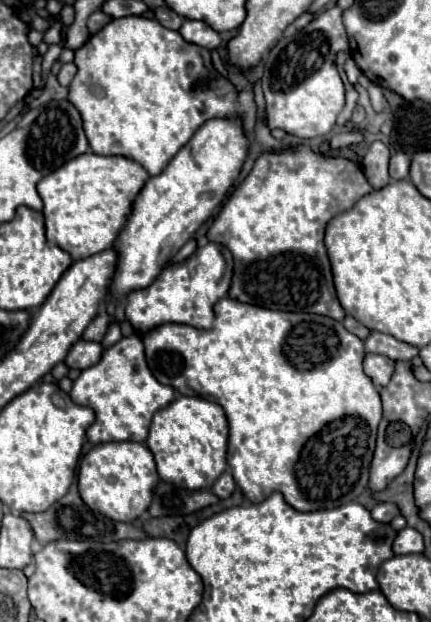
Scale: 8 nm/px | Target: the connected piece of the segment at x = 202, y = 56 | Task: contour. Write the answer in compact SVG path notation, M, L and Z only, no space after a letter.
M126 16L126 18L114 18L110 20L102 30L98 30L96 34L92 34L78 50L74 50L74 64L78 68L76 76L72 78L70 86L68 86L68 100L76 106L76 110L80 112L82 116L82 126L84 126L84 132L86 132L86 138L88 138L88 144L92 148L94 154L102 154L102 156L124 156L124 158L130 158L138 164L142 164L150 176L156 176L160 174L168 162L178 154L178 150L194 136L194 132L210 118L222 118L222 116L234 116L236 110L234 110L234 104L236 104L236 90L234 86L230 84L230 80L222 78L214 68L212 68L212 62L210 62L210 52L204 50L204 48L198 48L194 44L188 44L180 32L174 32L174 30L168 30L164 28L158 20L154 18L146 18L146 16Z

